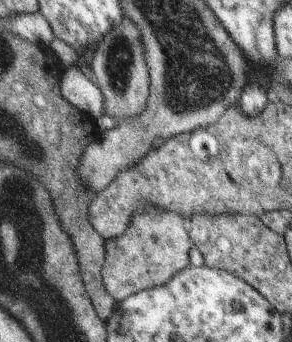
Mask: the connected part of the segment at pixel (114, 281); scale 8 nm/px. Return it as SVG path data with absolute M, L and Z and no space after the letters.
M163 207L141 209L130 222L130 228L124 235L109 239L106 243L108 261L104 268L104 283L119 303L147 289L162 287L170 283L175 275L192 266L191 251L195 246L190 235L189 218Z

